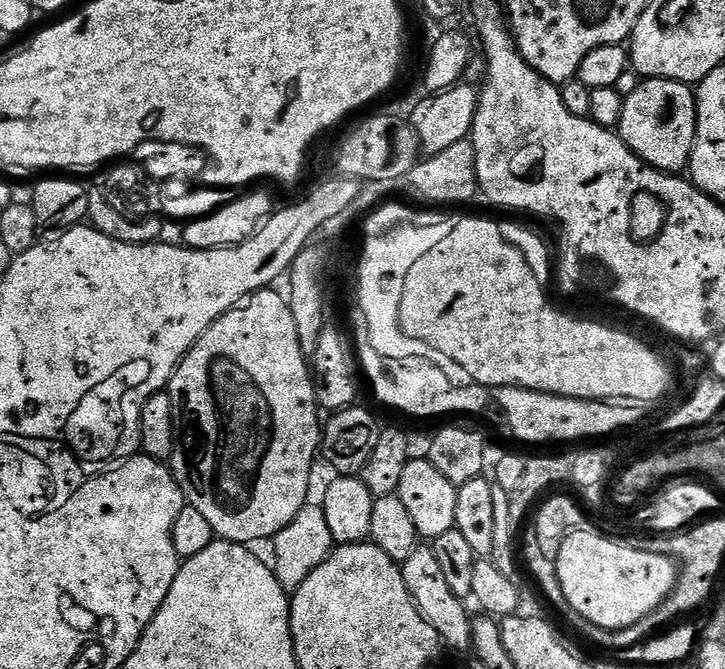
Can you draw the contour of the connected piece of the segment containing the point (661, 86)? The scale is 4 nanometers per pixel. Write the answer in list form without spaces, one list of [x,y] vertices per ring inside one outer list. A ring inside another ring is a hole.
[[[645,79],[632,93],[624,97],[622,106],[622,118],[618,135],[624,145],[639,160],[646,162],[651,168],[659,172],[680,174],[687,169],[688,160],[692,156],[692,147],[696,137],[696,94],[689,85],[677,80]]]

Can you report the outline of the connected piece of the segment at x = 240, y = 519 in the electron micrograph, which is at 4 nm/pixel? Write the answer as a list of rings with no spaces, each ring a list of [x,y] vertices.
[[[276,290],[254,293],[239,306],[222,314],[222,318],[215,320],[206,330],[206,334],[202,334],[196,345],[180,359],[180,364],[176,367],[172,379],[168,381],[166,389],[174,418],[174,442],[170,457],[172,477],[184,491],[185,501],[206,517],[206,522],[210,522],[213,533],[219,539],[245,546],[256,546],[259,540],[271,541],[272,537],[278,534],[278,530],[282,530],[282,526],[290,526],[294,514],[298,514],[298,510],[302,510],[305,504],[309,503],[308,487],[312,484],[312,463],[318,460],[322,435],[322,412],[316,402],[316,381],[312,379],[309,357],[304,355],[298,342],[298,329],[294,327],[294,314],[287,299],[281,293],[279,296],[272,291]]]

